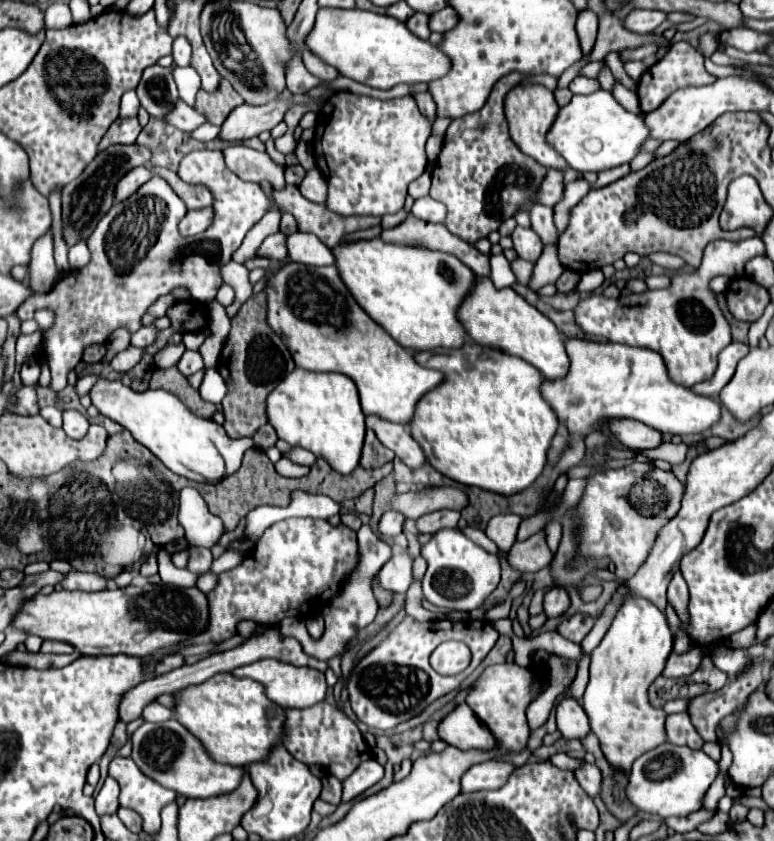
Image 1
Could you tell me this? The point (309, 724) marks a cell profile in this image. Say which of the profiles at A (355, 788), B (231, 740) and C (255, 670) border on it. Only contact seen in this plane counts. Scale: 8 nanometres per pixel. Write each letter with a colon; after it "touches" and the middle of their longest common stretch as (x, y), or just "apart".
A: touches (355, 768)
B: touches (282, 724)
C: touches (303, 708)

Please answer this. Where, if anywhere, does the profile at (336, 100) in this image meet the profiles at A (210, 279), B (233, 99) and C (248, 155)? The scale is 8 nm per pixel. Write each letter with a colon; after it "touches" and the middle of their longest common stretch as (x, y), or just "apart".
A: touches (349, 215)
B: apart
C: apart

